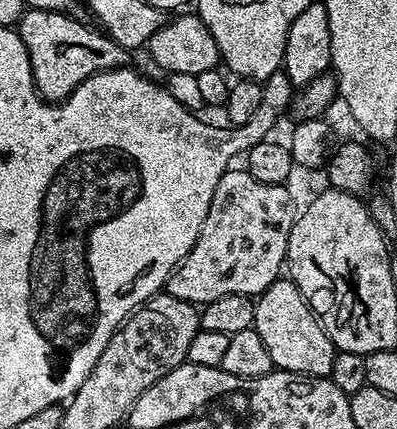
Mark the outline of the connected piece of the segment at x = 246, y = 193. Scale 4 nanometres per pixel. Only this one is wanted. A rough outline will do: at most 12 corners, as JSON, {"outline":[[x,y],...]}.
{"outline":[[246,168],[220,176],[165,293],[199,308],[284,270],[296,209]]}

